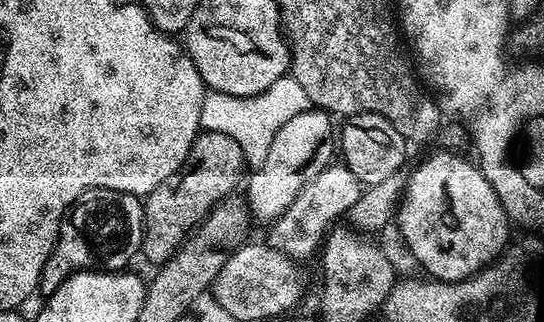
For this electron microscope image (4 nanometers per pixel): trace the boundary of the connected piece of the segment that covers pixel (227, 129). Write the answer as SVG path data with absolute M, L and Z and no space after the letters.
M280 76L272 83L274 90L268 87L264 92L256 96L241 98L231 94L223 94L220 98L213 98L211 93L202 99L200 108L200 127L203 131L211 130L220 132L224 136L232 136L236 144L240 144L245 165L255 168L264 163L264 158L268 155L268 148L272 145L272 140L276 137L276 132L283 128L292 116L297 113L311 109L312 103L308 92L300 88L300 84L292 76Z

